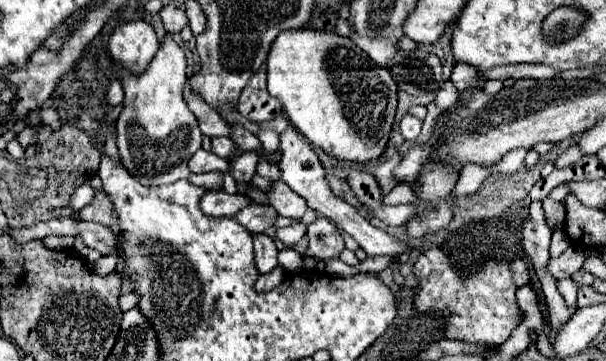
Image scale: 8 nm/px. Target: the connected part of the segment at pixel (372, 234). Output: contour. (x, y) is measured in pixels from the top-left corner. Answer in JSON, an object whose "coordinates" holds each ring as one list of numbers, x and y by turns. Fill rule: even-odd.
{"coordinates":[[288,127,282,135,280,135,280,151,282,151,282,159,278,163,282,179,288,183,288,187,292,191,296,191,300,197,306,199,308,207,314,209,316,213,322,213,324,217,328,217,330,221,334,221,336,225,340,225,348,235,352,235,358,245,366,251,368,257,380,257,380,255,396,255,400,253,400,243,396,243,386,231,372,227,364,217,360,217,360,213,348,205,344,199,336,197,326,181,326,171,318,161,318,155,314,153,314,149,294,131,294,127]]}

